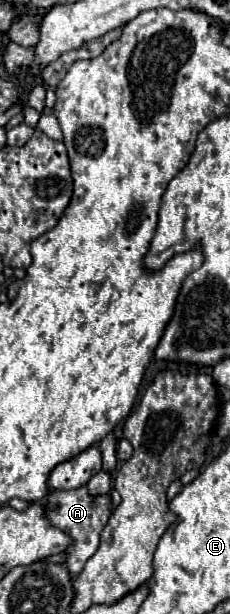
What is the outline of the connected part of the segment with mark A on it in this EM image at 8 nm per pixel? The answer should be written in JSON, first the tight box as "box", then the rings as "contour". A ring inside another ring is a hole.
{"box":[44,484,112,576],"contour":[[[82,484],[80,488],[74,490],[50,490],[50,496],[44,504],[44,516],[48,522],[62,532],[66,532],[72,540],[72,544],[66,548],[66,562],[64,566],[68,568],[70,576],[78,576],[86,564],[86,560],[98,550],[100,544],[100,532],[106,526],[108,518],[112,516],[112,500],[108,494],[104,496],[92,496],[88,492],[88,486]]]}

